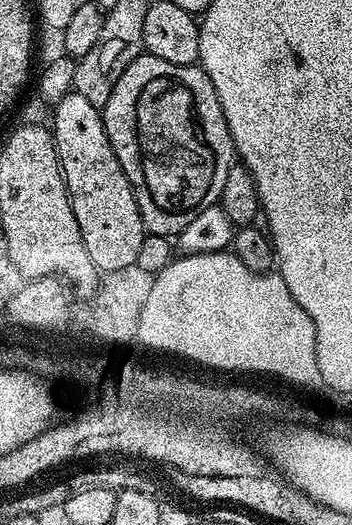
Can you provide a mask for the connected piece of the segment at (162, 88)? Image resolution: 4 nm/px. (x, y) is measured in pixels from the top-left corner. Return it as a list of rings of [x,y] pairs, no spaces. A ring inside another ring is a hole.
[[[141,54],[138,58],[134,58],[134,62],[130,62],[130,66],[126,66],[126,70],[122,70],[122,78],[118,78],[118,82],[114,82],[110,102],[106,102],[102,115],[106,138],[110,138],[110,146],[114,146],[114,154],[118,154],[118,162],[122,162],[122,170],[134,190],[134,198],[140,207],[145,233],[169,238],[179,237],[182,229],[190,226],[190,222],[194,222],[194,218],[198,218],[198,214],[202,214],[202,210],[206,210],[211,204],[219,201],[222,186],[226,186],[226,174],[232,169],[234,163],[234,149],[230,130],[226,126],[226,118],[222,114],[222,104],[218,102],[218,90],[214,90],[214,82],[210,82],[210,78],[203,68],[196,64],[162,62],[162,58],[157,56]]]

